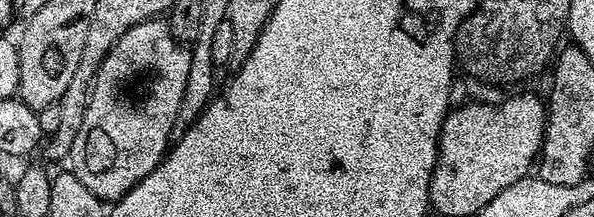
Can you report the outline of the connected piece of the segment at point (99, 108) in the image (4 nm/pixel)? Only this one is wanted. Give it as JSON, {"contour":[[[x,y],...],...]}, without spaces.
{"contour":[[[159,17],[132,25],[132,29],[128,29],[128,33],[124,33],[104,57],[90,87],[90,100],[80,121],[80,133],[76,133],[76,141],[72,141],[68,156],[69,170],[80,177],[84,186],[92,189],[98,199],[117,201],[124,198],[166,158],[172,143],[170,134],[173,122],[176,121],[188,82],[190,54],[170,32],[169,22]]]}

